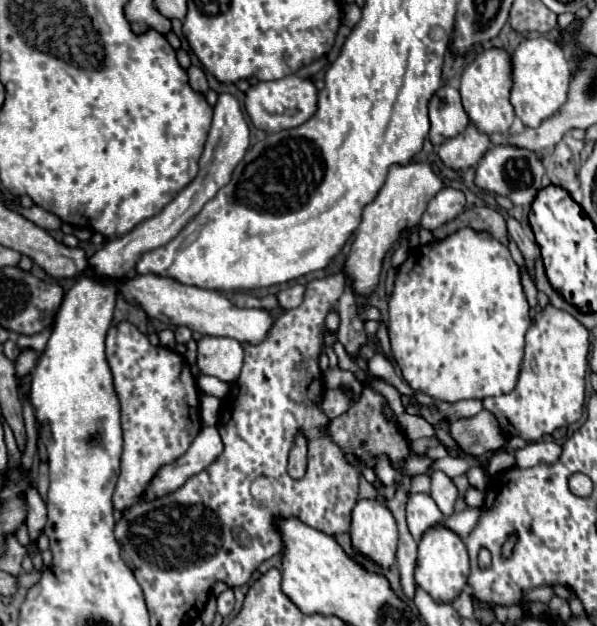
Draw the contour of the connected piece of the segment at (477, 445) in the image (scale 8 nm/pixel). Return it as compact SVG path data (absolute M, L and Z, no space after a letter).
M483 409L475 417L453 421L451 437L461 445L465 453L477 457L505 445L505 435L501 429L497 431L497 421L487 409Z

